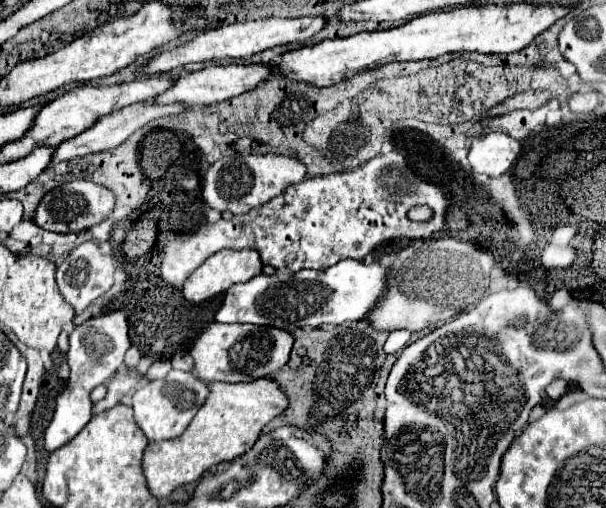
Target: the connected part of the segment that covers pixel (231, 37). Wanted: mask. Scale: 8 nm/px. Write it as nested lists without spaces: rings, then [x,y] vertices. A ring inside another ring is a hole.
[[[297,17],[297,19],[263,19],[263,21],[247,21],[247,23],[231,23],[231,25],[221,25],[217,29],[207,29],[201,35],[197,35],[193,41],[179,45],[173,51],[161,53],[157,57],[153,57],[143,71],[147,75],[157,75],[157,73],[165,73],[171,71],[175,67],[187,65],[187,63],[201,63],[201,61],[211,61],[211,59],[241,59],[241,57],[251,57],[259,51],[277,47],[277,45],[285,45],[285,43],[297,43],[297,41],[305,41],[309,37],[313,37],[315,33],[319,33],[325,27],[327,19],[325,17]]]

